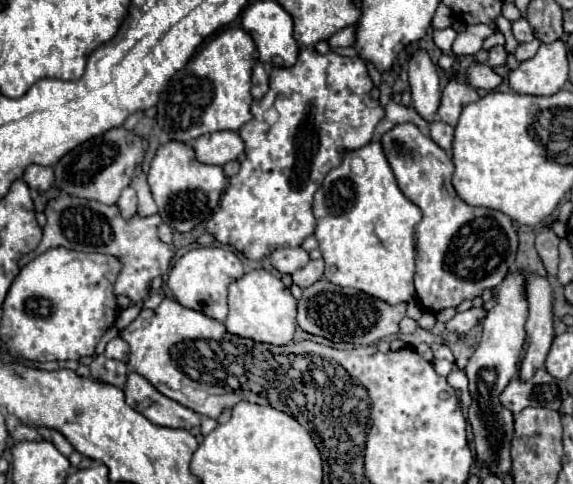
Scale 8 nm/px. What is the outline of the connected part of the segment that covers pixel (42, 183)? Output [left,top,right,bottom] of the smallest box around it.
[22,164,54,192]

